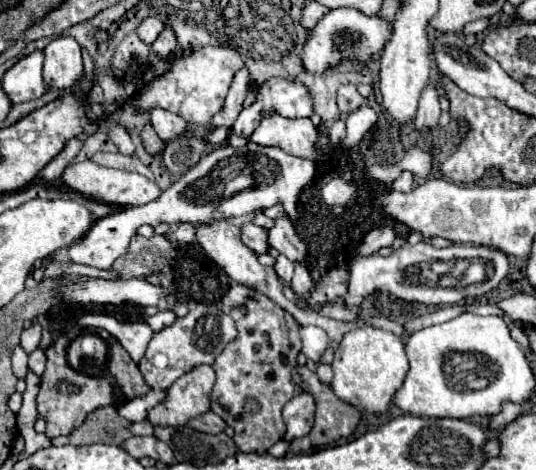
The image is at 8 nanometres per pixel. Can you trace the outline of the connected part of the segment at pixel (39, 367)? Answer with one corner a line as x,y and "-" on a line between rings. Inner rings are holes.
34,350
32,354
30,354
30,360
28,360
28,368
30,370
34,370
38,376
44,372
44,366
46,366
46,354
44,354
44,350

